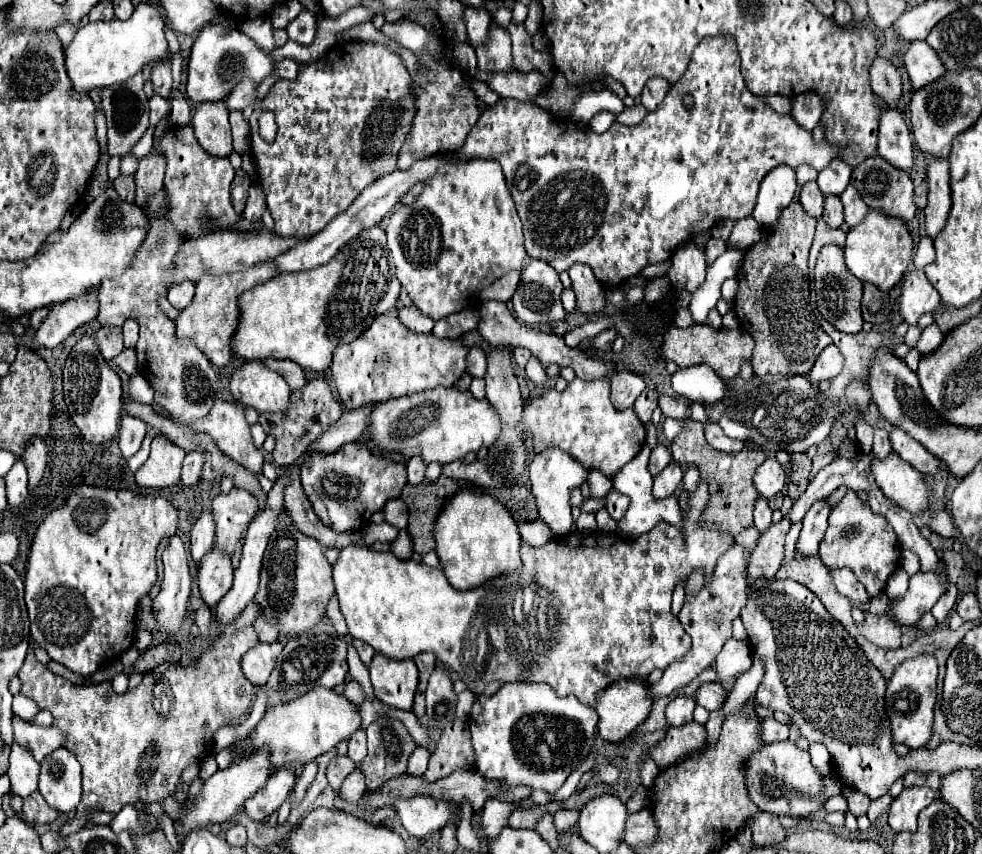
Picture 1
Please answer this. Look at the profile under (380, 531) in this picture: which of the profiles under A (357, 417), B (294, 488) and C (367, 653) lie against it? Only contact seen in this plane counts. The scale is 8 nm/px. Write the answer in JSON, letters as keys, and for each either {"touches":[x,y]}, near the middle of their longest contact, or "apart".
{"A":"apart","B":{"touches":[361,537]},"C":"apart"}

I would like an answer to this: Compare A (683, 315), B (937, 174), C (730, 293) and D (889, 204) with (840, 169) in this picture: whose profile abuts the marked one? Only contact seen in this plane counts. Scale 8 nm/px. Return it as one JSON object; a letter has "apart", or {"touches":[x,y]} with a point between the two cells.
{"A":"apart","B":"apart","C":"apart","D":{"touches":[851,175]}}

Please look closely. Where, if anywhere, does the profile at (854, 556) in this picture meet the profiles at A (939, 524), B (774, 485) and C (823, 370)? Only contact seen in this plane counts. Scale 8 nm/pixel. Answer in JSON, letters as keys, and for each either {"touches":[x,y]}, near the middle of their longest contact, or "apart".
{"A":"apart","B":"apart","C":"apart"}

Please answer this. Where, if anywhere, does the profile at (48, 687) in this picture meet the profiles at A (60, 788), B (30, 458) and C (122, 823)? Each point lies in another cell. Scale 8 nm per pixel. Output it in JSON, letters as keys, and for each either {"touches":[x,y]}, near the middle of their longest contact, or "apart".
{"A":{"touches":[81,773]},"B":"apart","C":{"touches":[125,805]}}

